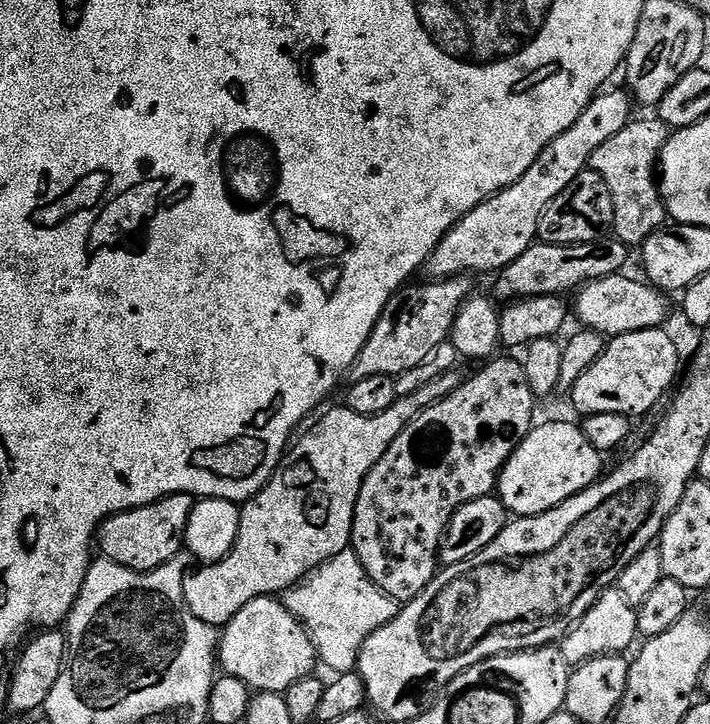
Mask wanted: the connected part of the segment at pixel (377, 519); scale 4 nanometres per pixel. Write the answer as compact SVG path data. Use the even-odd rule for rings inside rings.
M489 359L481 367L485 368L477 376L470 377L465 384L463 381L451 394L439 400L437 404L433 404L431 408L424 409L420 415L415 416L406 426L406 430L402 430L402 434L398 434L398 438L394 438L390 450L386 450L386 454L380 459L378 466L374 466L374 470L370 470L370 474L362 482L362 490L358 494L358 502L354 506L354 522L352 523L352 542L350 548L351 551L358 554L358 562L362 562L362 568L366 570L366 574L370 574L370 582L374 582L374 586L378 586L378 590L382 590L392 600L407 602L418 598L421 592L427 590L429 584L436 578L440 542L444 539L444 531L448 528L452 515L462 506L466 506L483 496L491 496L497 491L500 482L500 471L506 466L510 457L518 450L520 443L528 437L529 432L534 427L532 415L536 412L538 397L530 390L530 381L526 378L526 370L523 363L519 359L500 359Z

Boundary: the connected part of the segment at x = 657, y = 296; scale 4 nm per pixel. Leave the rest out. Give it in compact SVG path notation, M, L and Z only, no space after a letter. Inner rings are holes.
M628 274L607 276L602 280L595 280L585 284L575 293L574 316L581 320L585 329L599 332L605 338L634 334L635 332L651 332L661 327L668 316L668 300L661 289L647 283L639 284L631 280Z

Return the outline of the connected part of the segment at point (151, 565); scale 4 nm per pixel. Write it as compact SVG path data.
M172 495L148 507L133 508L128 512L121 512L116 516L112 516L110 519L104 521L98 533L100 539L102 538L100 544L102 548L101 555L105 559L135 572L152 572L154 569L168 564L169 561L175 559L180 554L179 550L182 550L185 545L187 521L191 516L195 503L196 500L193 496Z

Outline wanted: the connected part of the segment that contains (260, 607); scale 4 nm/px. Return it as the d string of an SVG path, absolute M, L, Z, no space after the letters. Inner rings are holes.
M263 596L244 606L229 624L224 625L218 640L218 664L223 675L246 682L256 692L283 694L317 671L315 668L318 668L318 657L310 634L289 614L288 607L277 597Z

